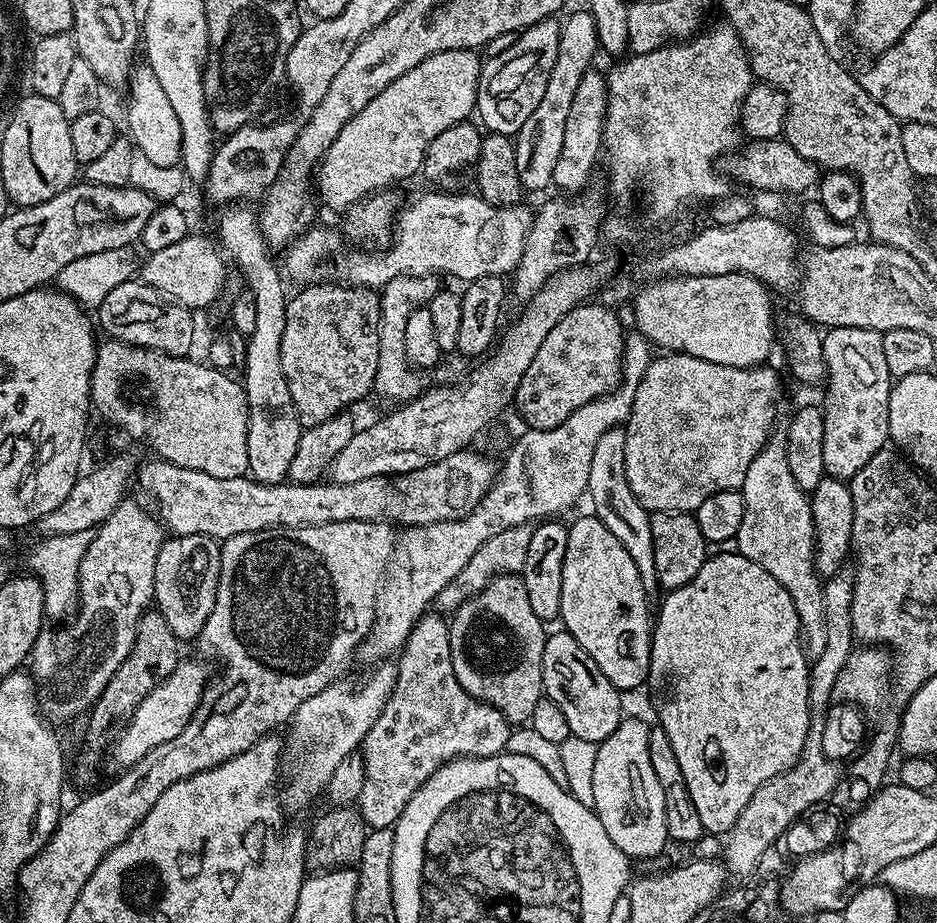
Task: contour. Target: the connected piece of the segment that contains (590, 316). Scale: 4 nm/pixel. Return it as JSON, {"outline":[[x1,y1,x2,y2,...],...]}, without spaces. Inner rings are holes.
{"outline":[[585,302,546,334,515,392,514,408,528,428,553,429,590,401,611,395,621,382,625,329,611,307]]}

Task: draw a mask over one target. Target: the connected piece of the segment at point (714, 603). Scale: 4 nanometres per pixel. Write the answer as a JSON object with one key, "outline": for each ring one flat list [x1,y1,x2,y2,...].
{"outline":[[728,550,717,551,720,552,717,556,716,553,709,555,708,559,704,561,702,570,698,570,698,574,694,574,694,578,690,578,690,582,686,582,686,586,678,586,665,595,668,597,661,602,660,613,655,613,654,616,650,670,646,681,646,688,652,691,652,700,656,703,656,716,660,719,657,720,658,727,666,730,666,738,670,738,670,746,674,746,674,755,678,757,678,766,682,766,682,778,686,778,686,790,690,790,690,798,693,800,695,808,698,809,698,815,700,815,705,833,712,835,713,832,717,838,723,837,734,826,734,822,738,822,738,814,742,814,742,810,746,810,746,802,750,802,750,798,754,798,754,794,763,784,770,782,770,778,790,770,800,761,800,755,804,749,806,734,810,726,810,661,804,657,804,642,800,638,800,619,798,618,798,610,794,610,794,598,790,598,790,594,786,594,786,586,782,586,782,582,778,582,778,578,774,578,774,574,762,570,762,566,758,566,758,562,750,562,750,558,741,556,739,551,736,550,731,550,732,552,724,551]]}

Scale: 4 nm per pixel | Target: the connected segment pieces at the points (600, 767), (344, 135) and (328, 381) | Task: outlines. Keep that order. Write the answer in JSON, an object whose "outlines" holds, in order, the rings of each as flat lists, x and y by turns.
{"outlines":[[[636,718,621,719,614,732,597,745,598,755,594,762,593,789,595,806,593,811,611,838,629,859,652,858,668,846,668,831,666,830,665,799,662,786,651,765,649,752,649,723]],[[471,48,458,50,442,50,438,54,430,54,418,66,406,70,402,78,390,82,386,90,382,90,372,101,334,138,334,142,320,159,314,173,314,188,318,193,321,205,328,208,347,209,365,196,381,190,391,189,392,184,404,180,421,171,424,166,424,152,442,134,442,130,450,130,450,126,463,124,476,111,476,95,478,94,478,78,480,77,481,57]],[[331,282,332,284,309,283,295,297,289,299,286,306,286,330,282,330,282,374,286,378,286,386,290,386,290,398,294,398,294,406,298,410,298,418,304,428,318,426,318,422,326,422,326,418,332,418,337,413,351,409,351,404,355,400,363,398,367,392,373,391,376,383,376,371,378,370,378,342,382,338,380,332,380,295,381,293,375,288,362,288,345,284,343,282]]]}

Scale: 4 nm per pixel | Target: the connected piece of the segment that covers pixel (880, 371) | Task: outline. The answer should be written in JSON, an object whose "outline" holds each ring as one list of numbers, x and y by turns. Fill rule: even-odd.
{"outline":[[830,328,822,339,828,388,828,401,822,404,822,462,827,475,848,482,889,443,888,407,894,379,886,366,881,333,873,329]]}

